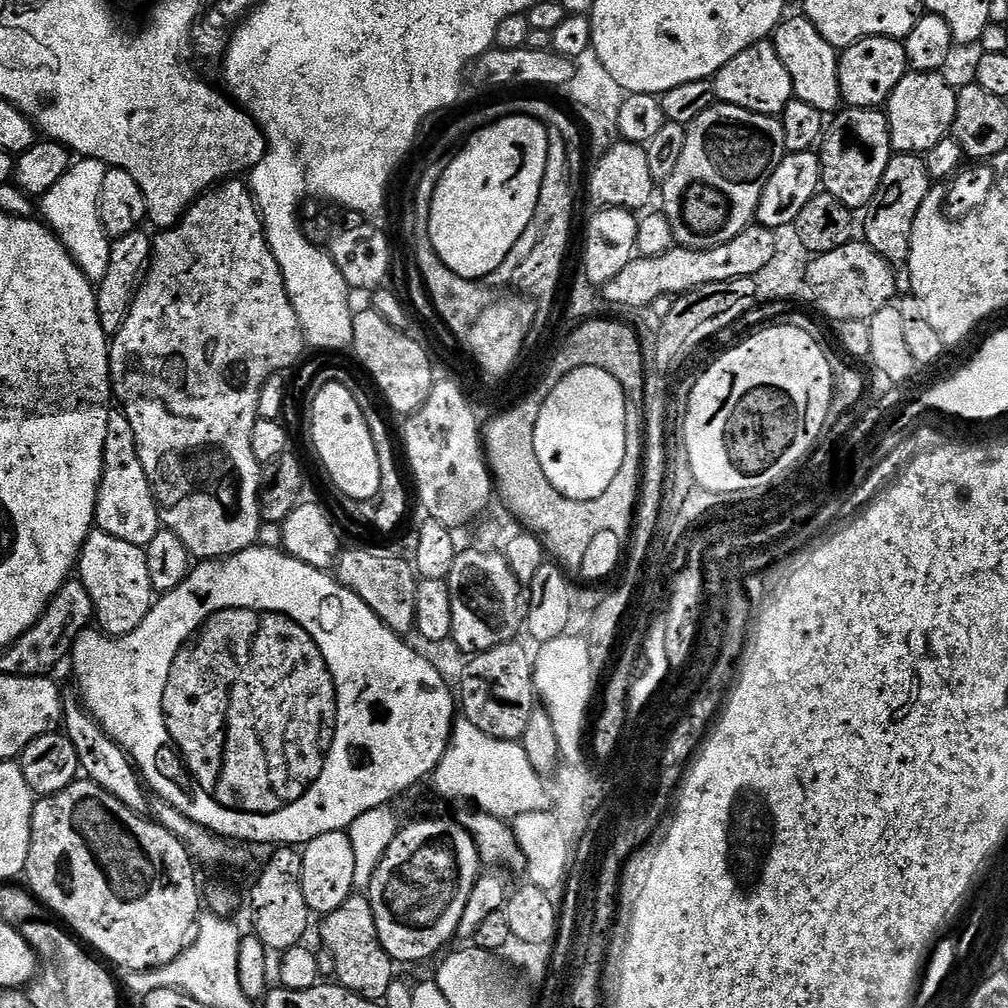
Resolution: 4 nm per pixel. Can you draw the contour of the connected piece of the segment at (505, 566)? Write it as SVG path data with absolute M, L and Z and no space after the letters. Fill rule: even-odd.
M463 549L457 553L446 581L451 594L451 613L454 614L451 639L467 654L485 652L498 644L515 641L528 618L524 586L503 553L477 549Z

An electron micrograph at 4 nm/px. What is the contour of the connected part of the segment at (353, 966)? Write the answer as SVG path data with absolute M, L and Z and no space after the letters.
M353 894L346 902L342 902L342 906L338 906L338 910L327 913L323 920L320 936L328 947L325 948L327 955L332 956L336 963L335 979L340 987L348 988L367 1000L383 1001L387 988L394 979L394 961L388 957L378 938L374 910L367 895Z

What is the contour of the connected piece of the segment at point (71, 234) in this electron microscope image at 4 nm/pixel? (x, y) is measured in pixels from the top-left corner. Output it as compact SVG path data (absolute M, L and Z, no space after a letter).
M83 157L69 165L66 174L40 200L40 212L45 216L45 223L66 246L84 275L93 282L105 276L109 265L111 239L105 233L98 214L98 199L107 169L101 160Z

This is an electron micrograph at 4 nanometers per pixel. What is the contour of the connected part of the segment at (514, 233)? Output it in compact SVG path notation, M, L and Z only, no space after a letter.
M511 115L485 124L447 161L430 206L429 236L438 258L454 274L463 280L483 281L495 274L510 250L514 250L514 242L522 238L534 218L542 174L546 174L546 162L550 158L548 148L550 132L543 123L532 116Z

